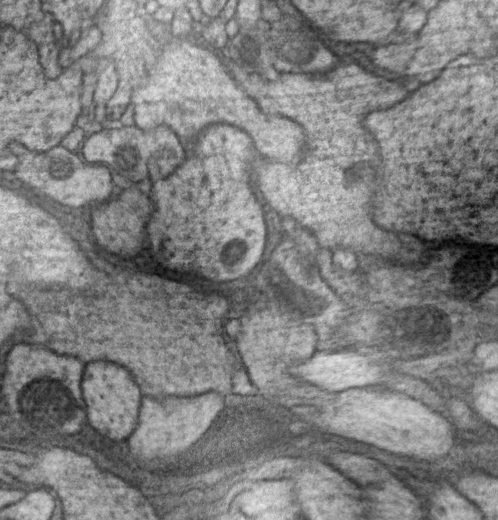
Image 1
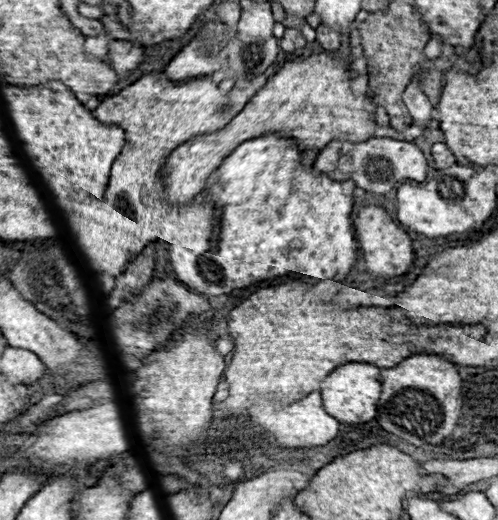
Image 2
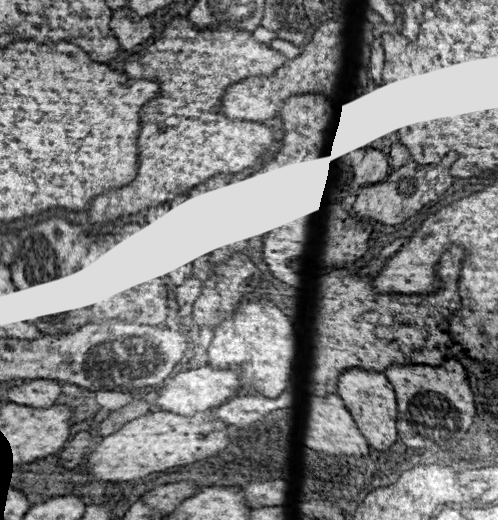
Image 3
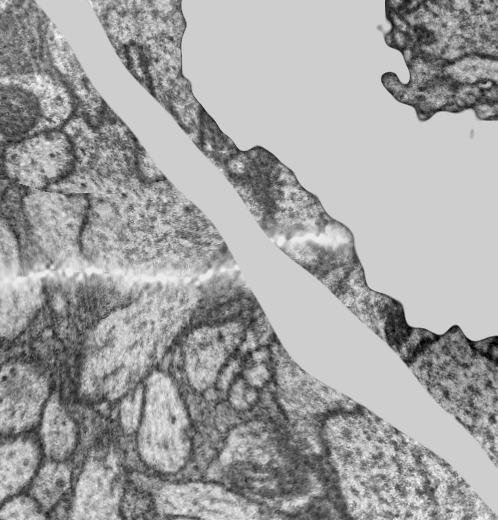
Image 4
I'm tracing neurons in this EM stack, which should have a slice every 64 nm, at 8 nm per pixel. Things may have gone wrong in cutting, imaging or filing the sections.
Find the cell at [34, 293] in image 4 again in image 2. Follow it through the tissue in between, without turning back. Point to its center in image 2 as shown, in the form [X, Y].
[251, 504]

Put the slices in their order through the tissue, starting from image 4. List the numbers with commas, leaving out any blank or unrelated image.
4, 2, 1, 3

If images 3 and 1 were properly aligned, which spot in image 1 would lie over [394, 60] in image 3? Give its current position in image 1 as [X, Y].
[68, 95]

